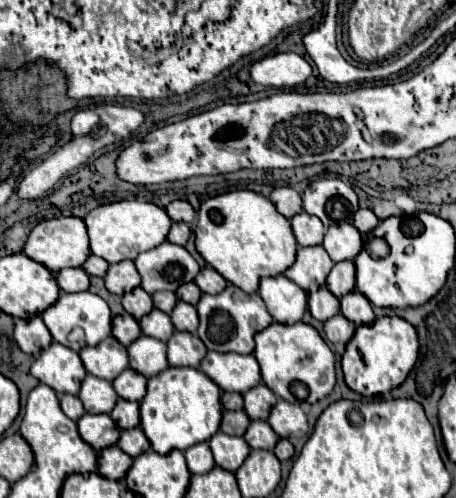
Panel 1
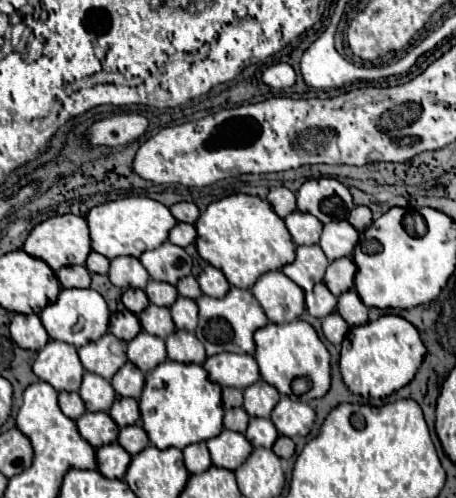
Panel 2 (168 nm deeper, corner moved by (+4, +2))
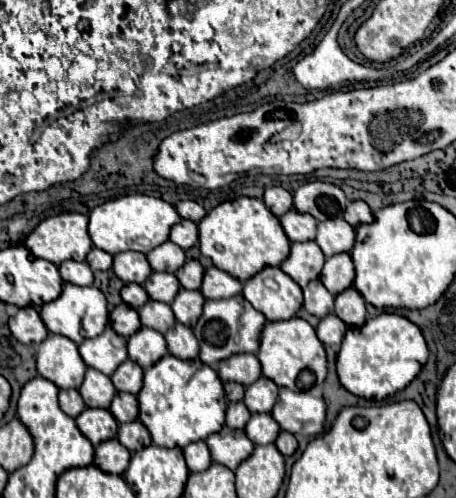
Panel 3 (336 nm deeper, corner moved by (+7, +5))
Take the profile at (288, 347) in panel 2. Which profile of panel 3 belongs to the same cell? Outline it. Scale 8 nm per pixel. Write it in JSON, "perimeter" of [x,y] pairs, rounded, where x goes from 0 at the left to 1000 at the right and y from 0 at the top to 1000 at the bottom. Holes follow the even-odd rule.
{"perimeter":[[[658,637],[583,649],[575,665],[570,705],[561,713],[575,729],[575,749],[614,777],[649,781],[649,757],[667,741],[680,741],[693,753],[697,773],[706,773],[717,755],[717,715],[711,693],[693,677],[693,665],[684,661],[684,653]]]}

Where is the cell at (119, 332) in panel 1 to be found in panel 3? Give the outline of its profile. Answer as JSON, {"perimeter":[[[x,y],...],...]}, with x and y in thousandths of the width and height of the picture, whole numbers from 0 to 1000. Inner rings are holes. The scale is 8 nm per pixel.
{"perimeter":[[[263,608],[246,620],[241,629],[241,657],[268,673],[268,677],[285,677],[294,673],[311,653],[307,653],[307,637],[303,624],[276,608]]]}

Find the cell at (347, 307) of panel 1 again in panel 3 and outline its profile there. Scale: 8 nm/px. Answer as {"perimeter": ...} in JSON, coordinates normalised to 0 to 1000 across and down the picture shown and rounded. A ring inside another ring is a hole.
{"perimeter":[[[776,576],[737,592],[737,633],[768,657],[798,653],[798,645],[803,645],[798,600]]]}

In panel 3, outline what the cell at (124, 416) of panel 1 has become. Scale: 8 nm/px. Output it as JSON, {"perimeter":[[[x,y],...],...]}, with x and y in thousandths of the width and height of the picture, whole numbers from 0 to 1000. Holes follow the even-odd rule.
{"perimeter":[[[259,789],[254,801],[241,813],[241,825],[259,841],[259,849],[298,845],[303,841],[303,805],[298,805],[298,793]]]}

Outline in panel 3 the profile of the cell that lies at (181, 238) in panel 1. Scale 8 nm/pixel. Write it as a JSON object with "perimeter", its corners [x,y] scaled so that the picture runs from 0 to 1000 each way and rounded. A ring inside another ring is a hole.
{"perimeter":[[[395,444],[373,464],[373,484],[399,496],[404,504],[434,488],[434,452],[425,444]]]}

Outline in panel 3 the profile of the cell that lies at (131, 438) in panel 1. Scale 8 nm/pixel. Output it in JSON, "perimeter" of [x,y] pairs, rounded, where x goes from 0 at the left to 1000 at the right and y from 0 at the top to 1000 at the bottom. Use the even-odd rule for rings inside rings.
{"perimeter":[[[289,845],[289,849],[263,853],[263,861],[259,861],[259,886],[272,898],[281,898],[281,906],[303,906],[307,898],[333,894],[333,878],[329,878],[325,861],[307,845]]]}

